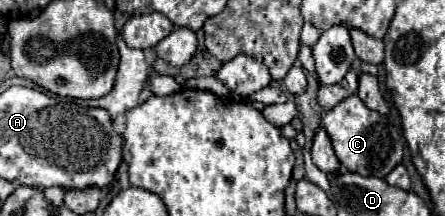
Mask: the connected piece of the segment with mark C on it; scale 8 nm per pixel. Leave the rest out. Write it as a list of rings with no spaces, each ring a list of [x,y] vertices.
[[[357,95],[347,97],[337,107],[327,111],[321,125],[329,133],[333,141],[333,149],[347,171],[353,171],[359,175],[385,177],[403,159],[403,137],[399,129],[385,115],[367,109]]]

